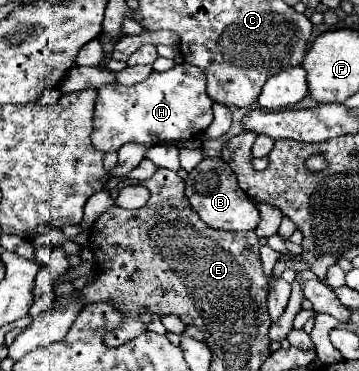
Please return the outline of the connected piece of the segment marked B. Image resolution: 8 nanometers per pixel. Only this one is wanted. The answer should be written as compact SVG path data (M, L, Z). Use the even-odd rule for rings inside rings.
M205 158L187 180L185 196L189 198L195 212L201 216L205 224L217 230L255 230L259 224L259 210L249 200L249 196L239 188L237 178L231 168L227 168L227 162L221 158Z

